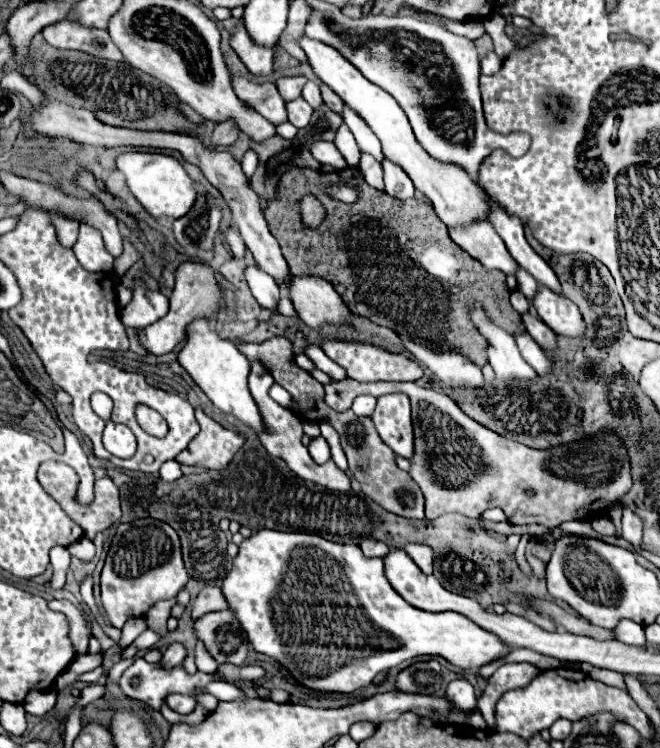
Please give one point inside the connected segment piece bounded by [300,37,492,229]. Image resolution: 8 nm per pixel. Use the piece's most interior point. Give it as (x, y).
(457, 200)

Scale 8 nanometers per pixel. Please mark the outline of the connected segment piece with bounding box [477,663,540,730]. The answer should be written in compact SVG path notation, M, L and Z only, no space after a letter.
M504 663L492 677L488 677L488 685L477 702L477 709L482 711L488 729L494 730L496 727L495 706L498 697L502 697L504 691L526 687L538 673L540 669L530 663Z

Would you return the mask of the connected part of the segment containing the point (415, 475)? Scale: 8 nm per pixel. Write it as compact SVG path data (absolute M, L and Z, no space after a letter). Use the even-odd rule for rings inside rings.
M344 379L324 385L324 389L326 403L334 411L350 409L358 395L380 397L406 393L410 397L416 435L410 477L426 497L426 519L436 519L446 513L478 519L486 509L500 507L514 525L540 523L554 529L568 519L586 519L590 513L578 513L578 509L596 501L604 501L604 505L618 503L632 485L626 449L612 433L538 451L508 437L504 439L500 433L492 433L492 429L468 417L448 395L418 387L416 383L358 383ZM526 489L534 489L536 495L524 495Z

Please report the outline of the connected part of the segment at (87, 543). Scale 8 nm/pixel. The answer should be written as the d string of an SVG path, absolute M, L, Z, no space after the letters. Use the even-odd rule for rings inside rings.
M82 537L82 539L74 541L74 543L70 543L70 545L68 545L68 551L70 551L72 557L78 557L80 561L88 563L88 561L92 561L92 557L94 557L94 543L92 543L90 539Z

